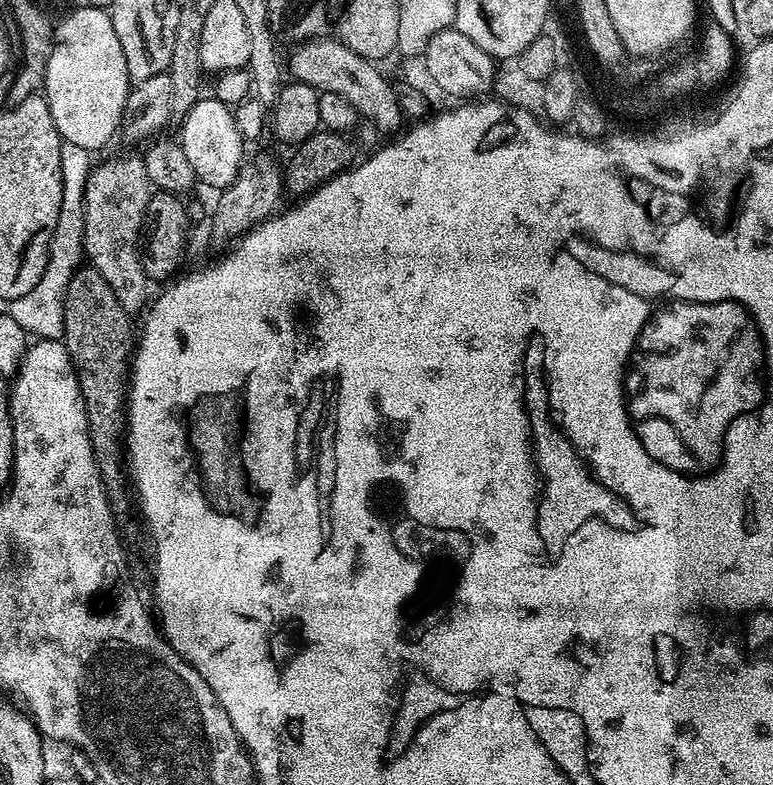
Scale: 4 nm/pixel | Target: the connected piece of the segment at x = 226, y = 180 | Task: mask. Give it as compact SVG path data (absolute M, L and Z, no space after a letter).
M200 98L179 125L178 142L186 154L186 162L194 166L194 174L201 185L209 184L215 190L228 188L238 178L245 163L246 141L238 130L233 109L215 98Z

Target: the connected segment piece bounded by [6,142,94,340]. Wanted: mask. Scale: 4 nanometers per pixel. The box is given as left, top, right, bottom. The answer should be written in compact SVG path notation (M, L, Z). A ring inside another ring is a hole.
M63 142L60 146L60 173L62 174L62 202L58 210L58 222L54 226L52 241L49 244L49 256L46 270L42 278L38 278L38 286L22 294L22 298L7 301L6 312L28 332L29 337L42 340L60 340L64 335L64 295L70 278L81 267L85 259L84 252L84 191L86 190L88 176L94 167L93 153L87 152L82 146L74 146L74 142Z

